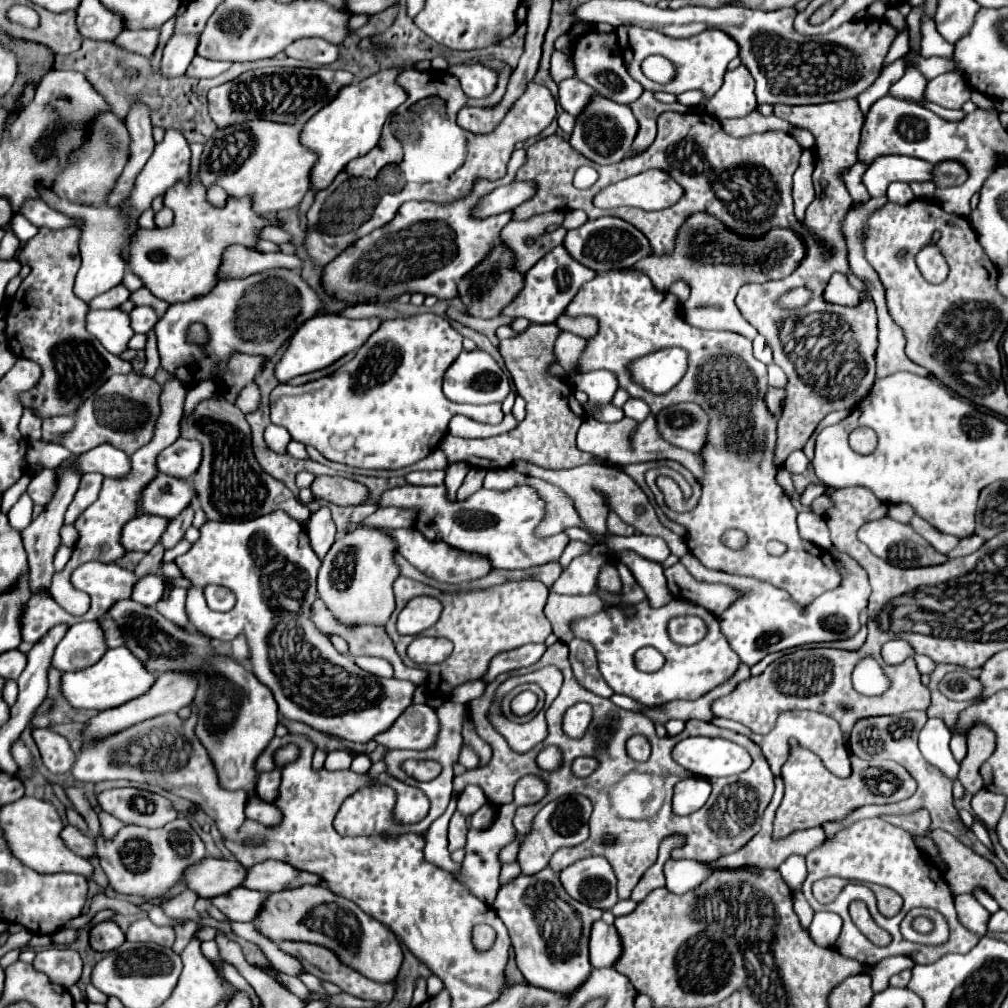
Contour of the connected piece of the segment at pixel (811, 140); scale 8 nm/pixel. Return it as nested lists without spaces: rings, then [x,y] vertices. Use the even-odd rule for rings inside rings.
[[[793,129],[793,133],[791,133],[795,139],[797,139],[797,143],[803,147],[803,149],[811,149],[813,145],[815,145],[815,137],[809,133],[809,131],[805,131],[805,129]]]

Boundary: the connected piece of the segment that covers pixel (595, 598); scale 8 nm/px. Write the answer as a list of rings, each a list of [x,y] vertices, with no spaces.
[[[549,593],[545,615],[553,625],[553,633],[559,637],[559,641],[569,643],[575,635],[571,631],[571,623],[577,619],[585,619],[591,613],[599,613],[605,607],[603,599],[599,595],[587,595],[587,597],[565,597],[557,593]]]

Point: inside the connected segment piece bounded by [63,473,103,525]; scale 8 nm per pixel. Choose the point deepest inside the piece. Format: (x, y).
(90, 482)

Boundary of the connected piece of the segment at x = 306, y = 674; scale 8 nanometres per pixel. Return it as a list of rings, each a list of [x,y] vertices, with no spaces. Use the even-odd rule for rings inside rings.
[[[273,511],[269,515],[261,515],[243,523],[219,523],[207,521],[201,529],[201,537],[189,553],[177,557],[177,567],[183,571],[187,579],[191,579],[193,587],[187,595],[187,613],[191,627],[201,631],[207,637],[215,637],[221,641],[231,641],[237,635],[243,635],[251,649],[251,665],[253,673],[261,683],[265,683],[279,705],[279,713],[287,719],[307,723],[317,731],[325,731],[349,741],[369,743],[375,735],[387,731],[401,711],[405,711],[413,703],[413,693],[417,689],[415,683],[403,679],[381,679],[371,675],[355,665],[351,655],[341,655],[331,641],[313,625],[311,609],[317,597],[315,579],[321,567],[319,557],[313,553],[305,527],[289,517],[285,511]],[[205,585],[223,585],[229,587],[237,595],[237,605],[233,611],[219,613],[207,607],[203,597]],[[343,705],[371,705],[361,711],[343,711]]]

